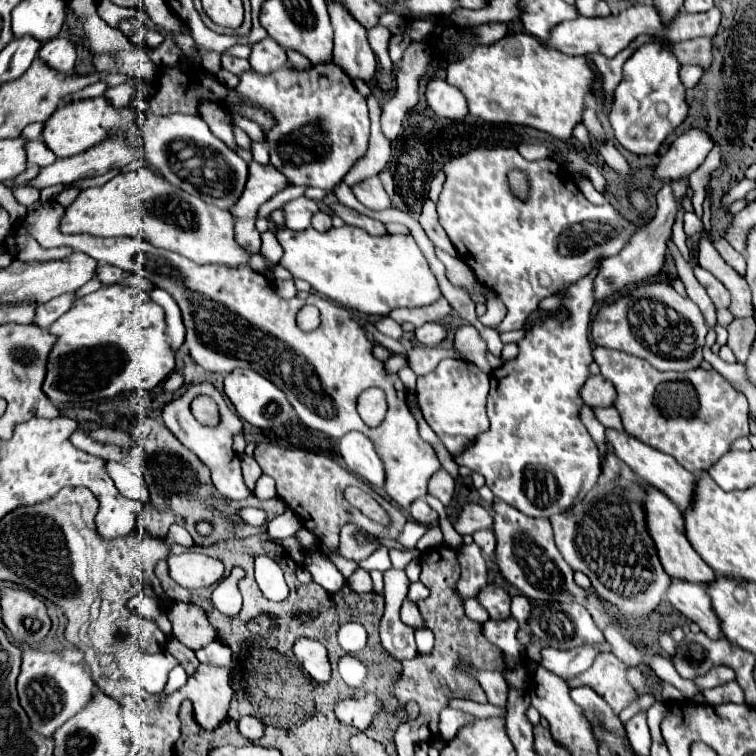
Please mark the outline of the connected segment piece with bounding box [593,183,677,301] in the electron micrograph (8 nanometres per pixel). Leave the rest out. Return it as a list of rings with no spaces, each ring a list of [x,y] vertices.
[[[667,183],[657,193],[657,205],[659,205],[659,209],[657,209],[655,219],[645,229],[639,229],[631,237],[631,243],[627,243],[627,247],[619,255],[603,259],[601,271],[593,279],[595,301],[605,301],[605,299],[609,299],[611,295],[615,295],[615,293],[619,293],[623,289],[641,285],[641,283],[653,279],[661,271],[661,265],[663,265],[663,259],[665,259],[665,251],[667,251],[665,241],[671,237],[671,225],[673,225],[675,213],[677,213],[677,205],[673,201],[673,193],[671,193],[671,187]]]

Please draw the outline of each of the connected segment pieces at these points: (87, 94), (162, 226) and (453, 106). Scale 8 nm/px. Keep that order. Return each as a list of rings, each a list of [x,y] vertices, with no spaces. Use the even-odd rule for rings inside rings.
[[[100,81],[85,87],[84,89],[73,95],[68,95],[67,97],[64,97],[63,102],[67,103],[75,99],[87,99],[91,97],[102,96],[104,95],[104,91],[106,90],[107,90],[107,84]]]
[[[149,167],[133,173],[119,173],[103,187],[83,189],[65,209],[61,219],[63,233],[89,233],[97,237],[139,237],[155,247],[181,253],[195,263],[215,265],[249,265],[251,253],[235,241],[235,217],[229,211],[211,207],[195,195],[171,187]]]
[[[433,77],[427,81],[425,97],[427,97],[429,107],[439,117],[463,119],[467,115],[467,101],[463,93],[439,77]]]

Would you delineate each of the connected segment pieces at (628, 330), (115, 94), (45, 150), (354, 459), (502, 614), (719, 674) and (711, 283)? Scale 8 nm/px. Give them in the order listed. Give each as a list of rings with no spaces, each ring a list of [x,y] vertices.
[[[667,283],[645,285],[615,303],[601,305],[591,329],[595,345],[641,357],[659,371],[689,371],[699,367],[705,335],[707,325],[699,307]]]
[[[129,81],[129,83],[121,83],[117,87],[111,87],[105,97],[109,99],[109,103],[117,109],[117,111],[123,111],[131,99],[135,97],[135,81]]]
[[[39,140],[27,141],[27,161],[29,165],[37,165],[37,167],[47,167],[55,161],[55,155],[51,155],[49,147]]]
[[[351,431],[341,439],[339,445],[341,457],[351,469],[351,473],[359,475],[361,479],[369,481],[373,487],[383,487],[385,483],[385,463],[379,457],[375,443],[367,439],[367,435],[359,431]]]
[[[485,585],[477,593],[477,601],[487,609],[491,619],[507,619],[511,617],[511,595],[497,587],[497,585]]]
[[[713,667],[707,675],[701,675],[699,679],[695,679],[695,685],[703,691],[703,689],[709,689],[709,687],[717,687],[717,685],[723,685],[727,681],[733,681],[735,679],[735,671],[731,667]]]
[[[695,265],[695,277],[707,289],[715,307],[729,307],[729,291],[723,287],[723,283],[719,279],[715,279],[709,271],[701,269],[699,265]]]

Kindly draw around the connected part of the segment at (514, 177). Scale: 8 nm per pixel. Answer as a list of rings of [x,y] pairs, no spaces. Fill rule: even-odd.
[[[513,171],[513,173],[509,175],[509,183],[511,183],[515,195],[519,195],[519,197],[525,197],[525,195],[527,195],[527,177],[525,177],[523,173]]]

